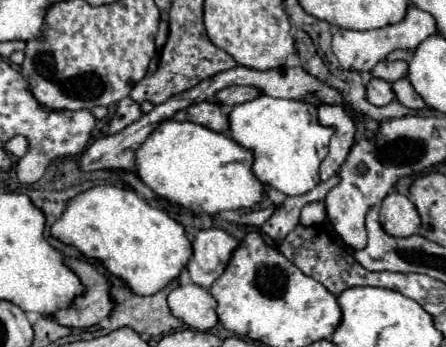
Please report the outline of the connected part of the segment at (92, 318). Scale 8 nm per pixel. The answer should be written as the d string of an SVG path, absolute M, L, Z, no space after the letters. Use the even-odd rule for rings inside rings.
M64 257L64 265L68 269L72 269L80 283L84 285L84 295L78 295L70 307L66 309L58 309L54 315L50 315L50 319L54 319L60 325L66 327L92 327L96 325L100 319L108 317L114 303L110 301L108 289L110 283L108 279L98 273L98 269L82 259L72 259L72 257Z

